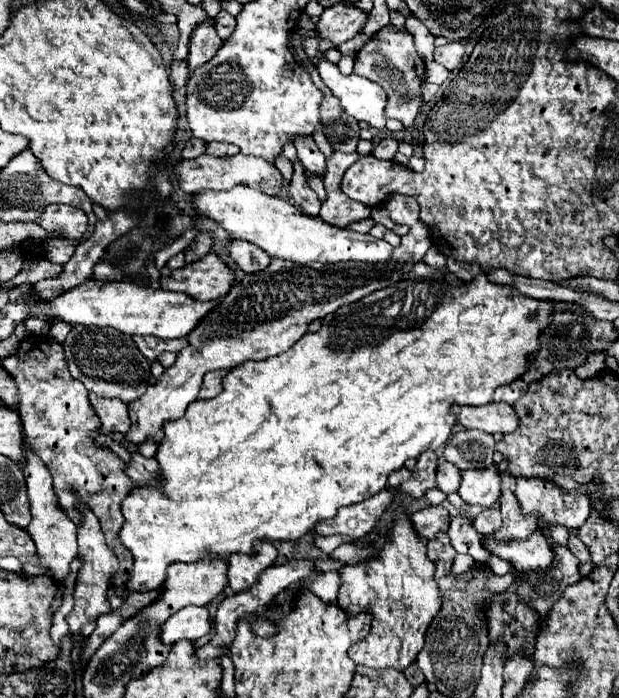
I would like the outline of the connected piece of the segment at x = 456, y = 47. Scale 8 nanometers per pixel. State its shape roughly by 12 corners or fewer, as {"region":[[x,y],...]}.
{"region":[[463,43],[435,49],[435,61],[449,71],[465,55]]}

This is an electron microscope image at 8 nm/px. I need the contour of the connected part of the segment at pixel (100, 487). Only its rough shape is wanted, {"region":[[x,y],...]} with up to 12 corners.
{"region":[[33,339],[1,365],[19,387],[25,445],[59,507],[97,515],[121,571],[127,463],[101,423],[63,347]]}

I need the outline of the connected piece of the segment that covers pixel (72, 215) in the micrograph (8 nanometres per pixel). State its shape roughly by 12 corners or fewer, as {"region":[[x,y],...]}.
{"region":[[47,205],[35,223],[79,239],[87,215],[71,205]]}

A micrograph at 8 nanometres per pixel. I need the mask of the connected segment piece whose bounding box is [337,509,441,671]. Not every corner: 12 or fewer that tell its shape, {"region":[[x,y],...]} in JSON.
{"region":[[397,509],[377,557],[339,569],[373,615],[357,665],[405,671],[441,607],[427,541]]}

